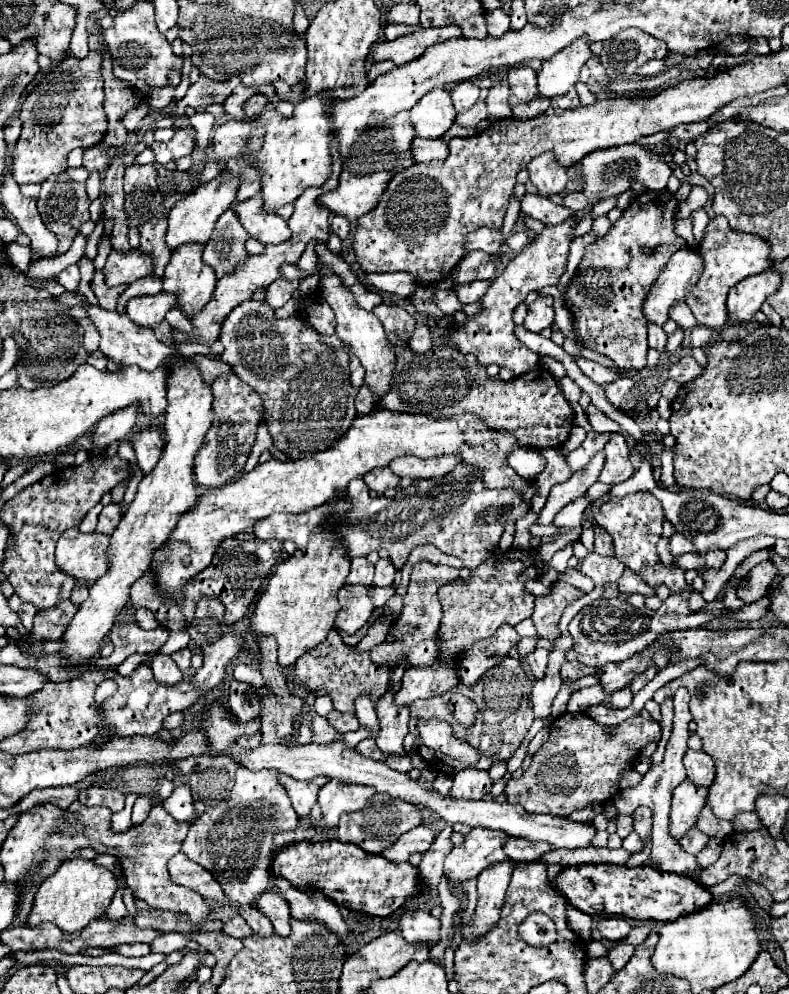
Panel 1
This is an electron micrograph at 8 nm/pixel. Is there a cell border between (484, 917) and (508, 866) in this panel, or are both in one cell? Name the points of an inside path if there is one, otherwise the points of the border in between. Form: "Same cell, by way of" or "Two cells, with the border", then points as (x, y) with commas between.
Same cell, by way of (494, 891)

